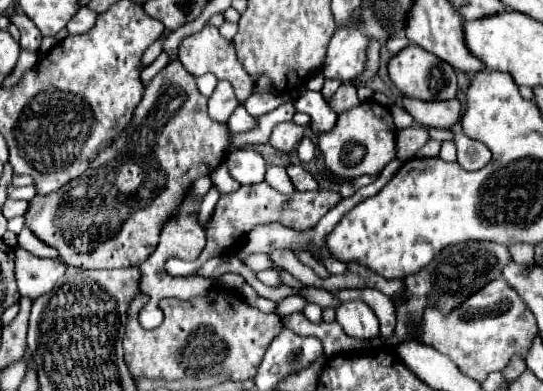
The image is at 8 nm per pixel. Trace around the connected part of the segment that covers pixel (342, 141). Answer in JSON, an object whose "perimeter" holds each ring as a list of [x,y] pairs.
{"perimeter":[[[367,100],[355,108],[337,114],[335,126],[329,132],[319,134],[317,148],[323,154],[325,166],[339,176],[377,176],[397,156],[395,132],[397,130],[389,108],[377,104],[375,100]]]}

